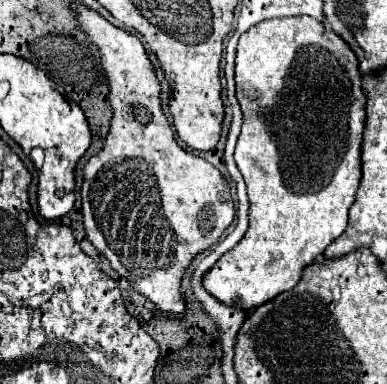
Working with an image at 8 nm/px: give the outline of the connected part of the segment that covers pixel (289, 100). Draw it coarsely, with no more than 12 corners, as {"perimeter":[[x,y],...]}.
{"perimeter":[[311,16],[237,46],[249,230],[205,274],[253,310],[345,232],[355,52]]}

